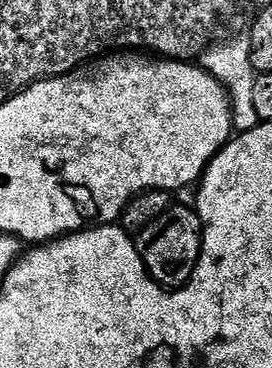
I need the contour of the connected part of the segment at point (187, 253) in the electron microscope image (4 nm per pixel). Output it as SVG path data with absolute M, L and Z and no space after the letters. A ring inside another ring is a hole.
M171 205L164 216L152 220L148 228L136 235L138 251L146 265L146 271L167 288L186 286L202 255L202 216L197 209L189 210L186 206Z

